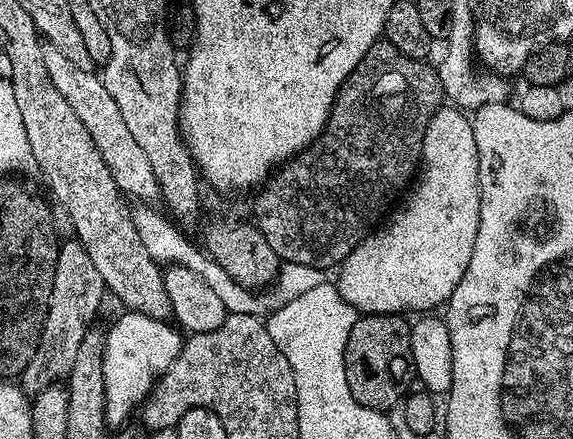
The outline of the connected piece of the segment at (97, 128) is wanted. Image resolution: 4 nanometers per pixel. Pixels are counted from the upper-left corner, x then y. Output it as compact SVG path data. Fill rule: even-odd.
M46 44L43 48L43 63L47 63L47 75L51 75L51 83L55 83L55 91L59 91L59 95L63 95L67 103L71 103L71 111L79 115L91 139L95 139L95 147L99 147L99 155L103 155L103 163L107 163L111 171L111 179L115 179L117 188L122 194L156 194L158 192L157 180L151 171L151 163L147 163L147 155L143 155L139 143L135 143L131 131L127 131L127 123L123 120L123 114L119 112L115 99L111 99L100 76L94 71L82 71L80 67L75 67L75 63L69 62L51 44Z

